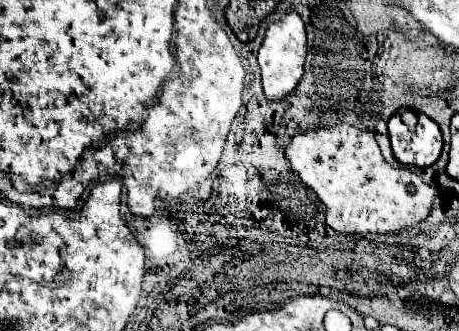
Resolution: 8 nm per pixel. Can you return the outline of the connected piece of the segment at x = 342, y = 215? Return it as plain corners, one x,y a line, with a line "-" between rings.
346,122
298,132
284,148
284,156
292,158
296,176
318,194
322,204
328,204
328,226
340,232
402,230
424,218
438,194
412,170
392,168
382,158
372,132

